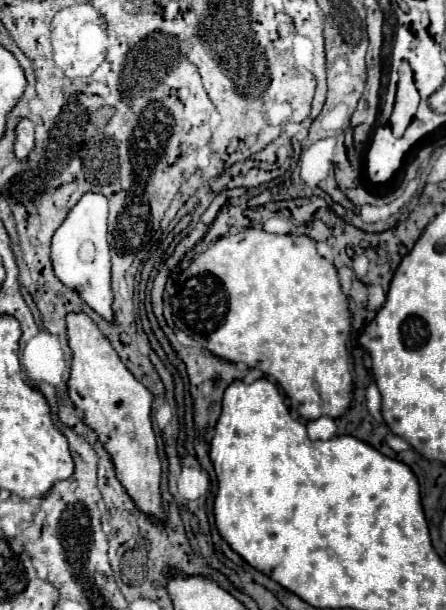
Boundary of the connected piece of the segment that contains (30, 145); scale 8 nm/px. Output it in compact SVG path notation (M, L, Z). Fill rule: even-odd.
M22 118L16 126L16 158L28 160L34 150L34 124L28 118Z

